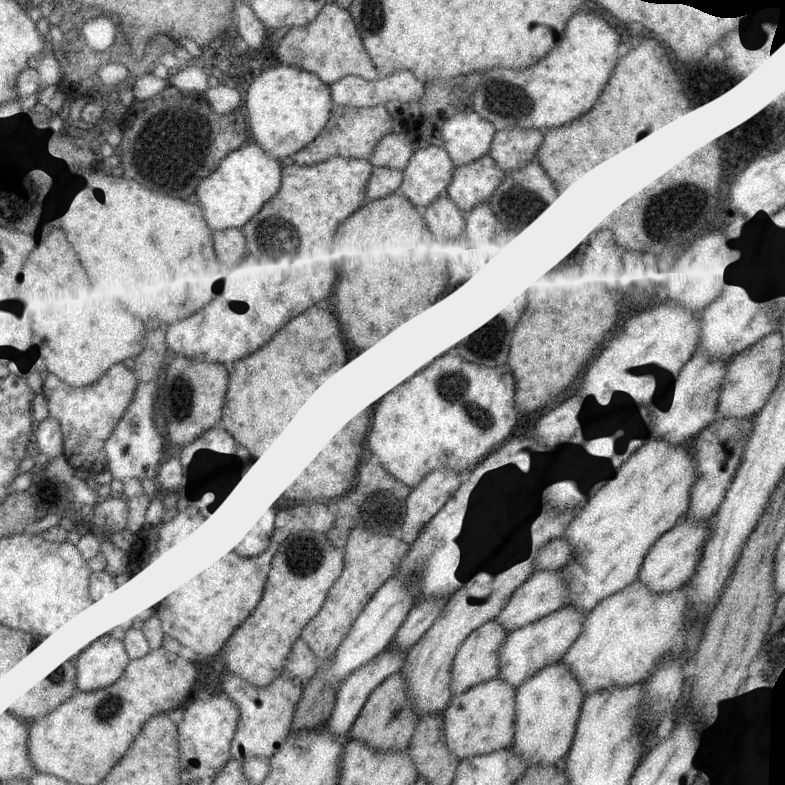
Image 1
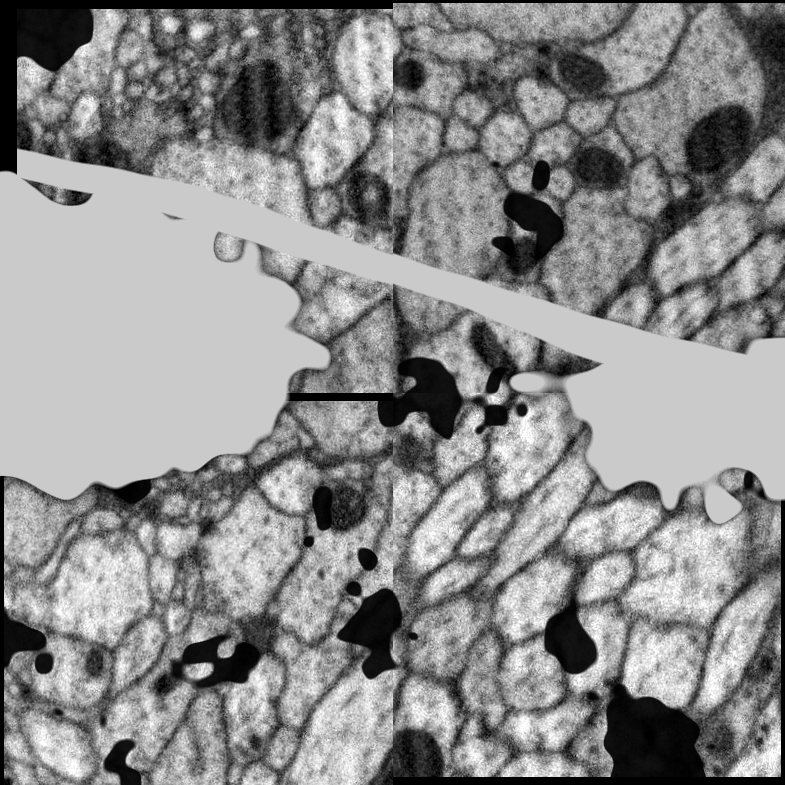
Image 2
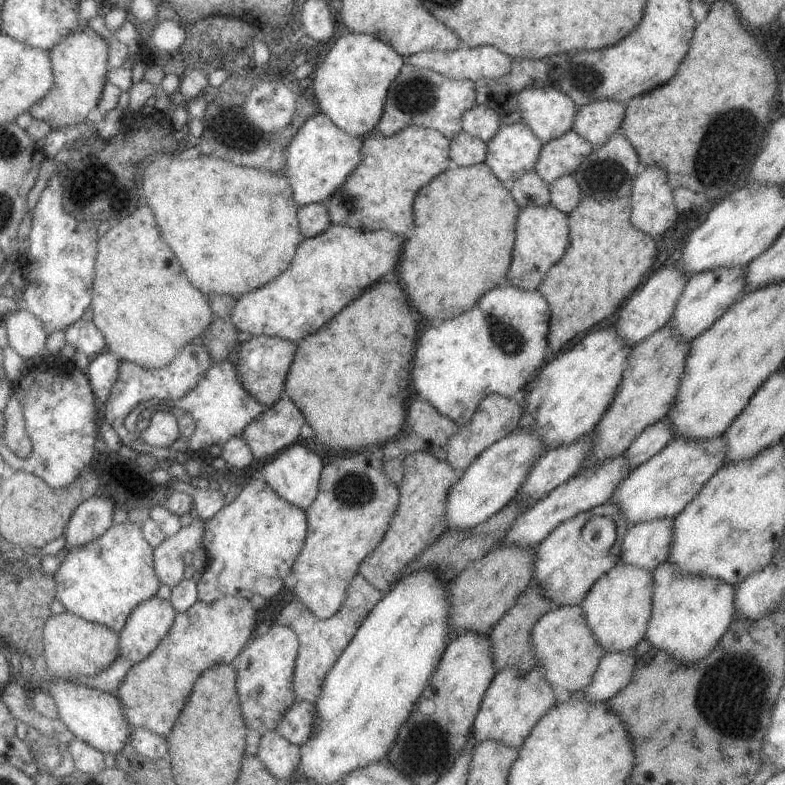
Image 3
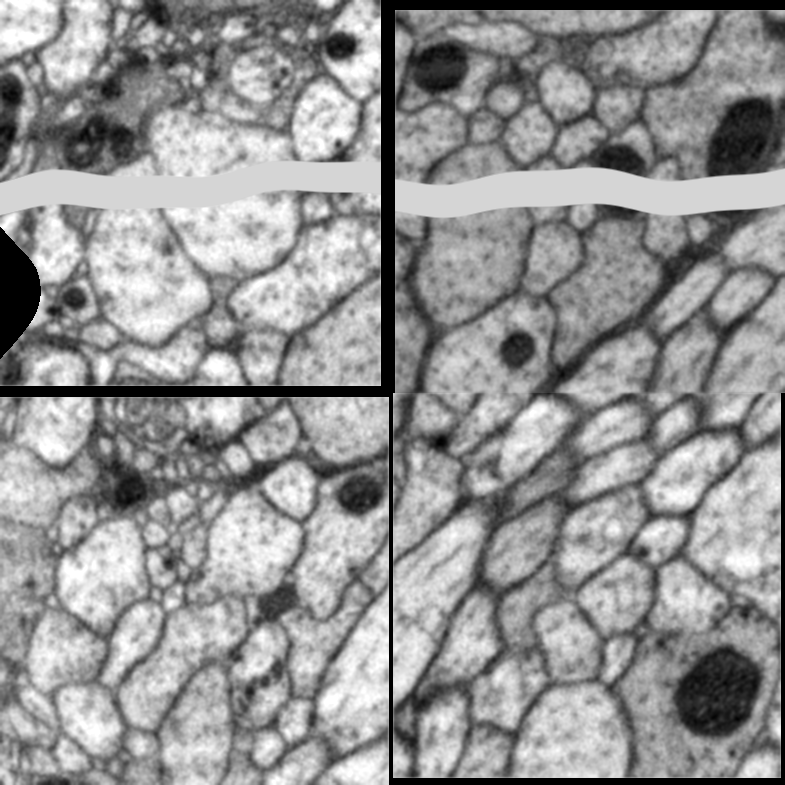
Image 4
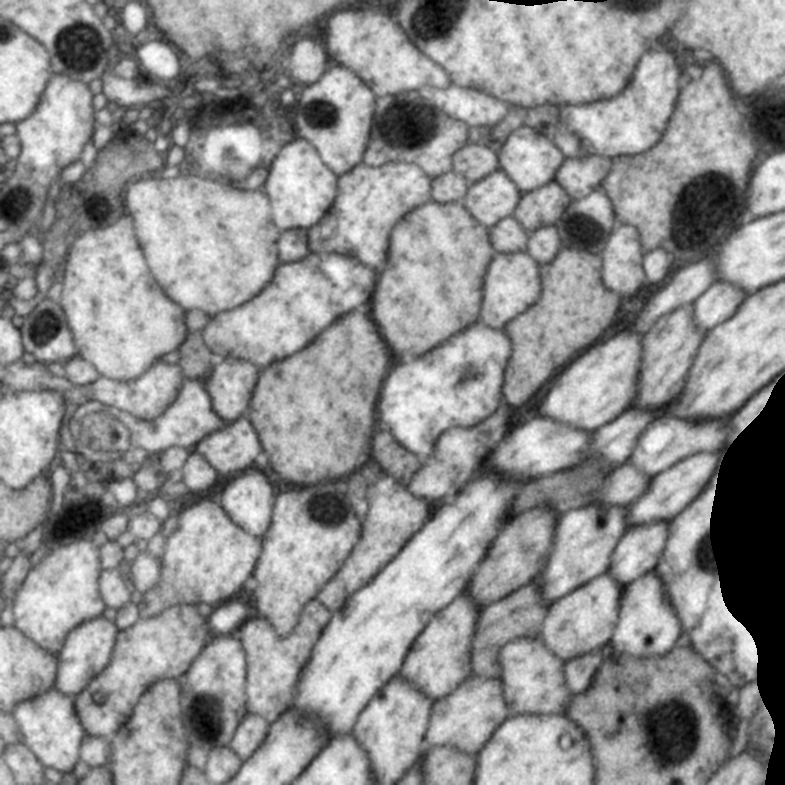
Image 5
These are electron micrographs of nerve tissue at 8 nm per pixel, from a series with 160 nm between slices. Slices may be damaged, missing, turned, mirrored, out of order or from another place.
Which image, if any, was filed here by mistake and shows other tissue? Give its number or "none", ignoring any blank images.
none

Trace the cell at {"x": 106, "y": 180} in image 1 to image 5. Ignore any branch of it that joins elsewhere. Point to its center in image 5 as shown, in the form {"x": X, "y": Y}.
{"x": 210, "y": 247}

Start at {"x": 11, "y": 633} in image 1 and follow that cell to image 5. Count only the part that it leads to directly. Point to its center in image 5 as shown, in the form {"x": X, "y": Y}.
{"x": 11, "y": 668}

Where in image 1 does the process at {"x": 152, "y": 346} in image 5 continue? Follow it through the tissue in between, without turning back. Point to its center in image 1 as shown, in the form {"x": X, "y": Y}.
{"x": 75, "y": 321}

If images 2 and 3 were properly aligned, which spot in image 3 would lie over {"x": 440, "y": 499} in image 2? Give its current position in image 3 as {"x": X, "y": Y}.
{"x": 449, "y": 490}

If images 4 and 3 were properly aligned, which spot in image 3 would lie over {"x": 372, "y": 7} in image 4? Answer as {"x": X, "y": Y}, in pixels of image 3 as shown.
{"x": 369, "y": 48}

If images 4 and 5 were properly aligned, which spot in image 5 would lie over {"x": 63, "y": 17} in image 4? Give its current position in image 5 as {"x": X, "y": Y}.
{"x": 35, "y": 82}

